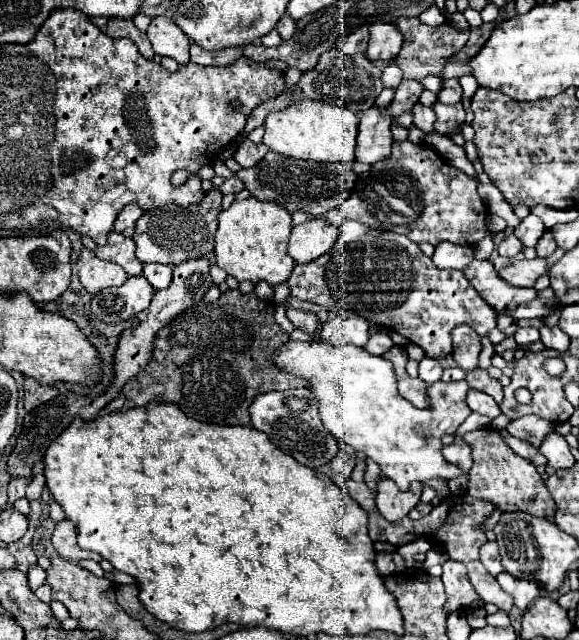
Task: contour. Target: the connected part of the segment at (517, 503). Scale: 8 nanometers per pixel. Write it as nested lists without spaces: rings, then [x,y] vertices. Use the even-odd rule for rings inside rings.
[[[483,428],[483,430],[463,434],[463,440],[471,448],[471,456],[473,456],[473,468],[469,472],[469,488],[467,488],[467,494],[471,498],[487,500],[503,512],[523,510],[533,516],[553,520],[555,502],[551,500],[551,494],[547,492],[545,482],[541,480],[539,472],[529,460],[523,460],[521,456],[517,456],[503,442],[499,432],[495,432],[493,428]]]

